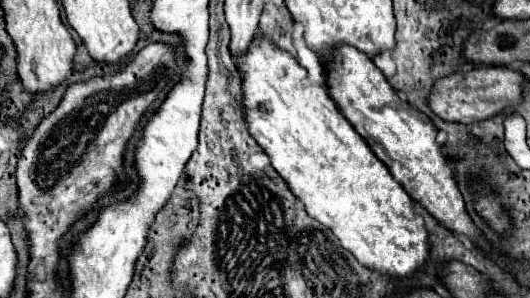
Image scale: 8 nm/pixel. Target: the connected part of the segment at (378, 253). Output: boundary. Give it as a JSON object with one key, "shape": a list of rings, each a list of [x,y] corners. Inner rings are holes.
{"shape":[[[257,33],[249,51],[239,59],[237,63],[241,75],[243,75],[243,91],[245,91],[245,113],[247,113],[247,127],[249,127],[249,133],[257,139],[257,143],[263,147],[263,151],[271,157],[271,165],[275,167],[275,171],[287,181],[289,189],[293,191],[293,195],[297,199],[303,201],[305,205],[305,211],[317,219],[319,223],[323,223],[325,227],[329,227],[333,231],[333,235],[341,241],[341,245],[353,253],[353,257],[359,259],[359,263],[363,267],[367,267],[369,271],[375,271],[375,273],[381,273],[381,275],[389,275],[389,277],[413,277],[419,269],[423,269],[423,265],[427,263],[427,257],[429,257],[429,231],[425,227],[425,219],[423,215],[417,215],[415,209],[413,209],[413,199],[405,193],[405,189],[401,187],[401,183],[397,183],[397,179],[393,179],[389,167],[377,159],[377,155],[373,155],[369,143],[365,143],[365,139],[353,129],[353,125],[343,117],[343,113],[337,109],[335,101],[329,97],[329,93],[319,87],[319,85],[309,85],[307,83],[307,71],[297,63],[297,59],[285,51],[281,51],[279,47],[275,47],[271,41],[267,39],[261,39],[261,35]]]}

